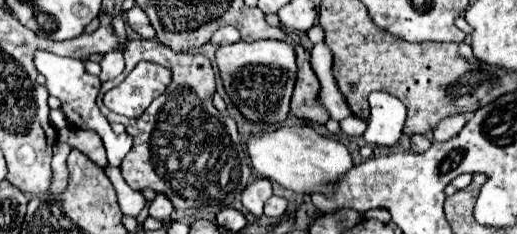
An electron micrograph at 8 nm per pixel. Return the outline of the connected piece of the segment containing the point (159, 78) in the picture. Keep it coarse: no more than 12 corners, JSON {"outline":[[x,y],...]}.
{"outline":[[139,63],[103,103],[113,113],[139,117],[165,93],[171,75]]}

